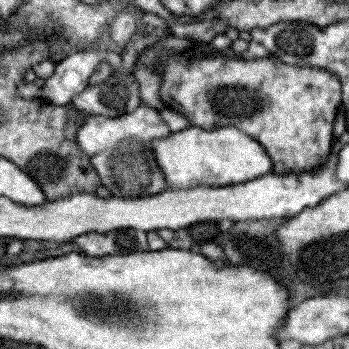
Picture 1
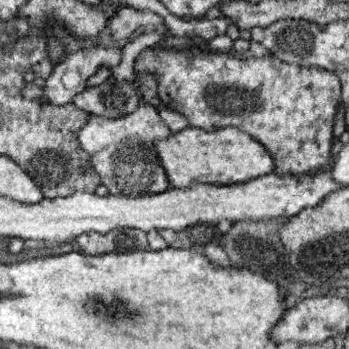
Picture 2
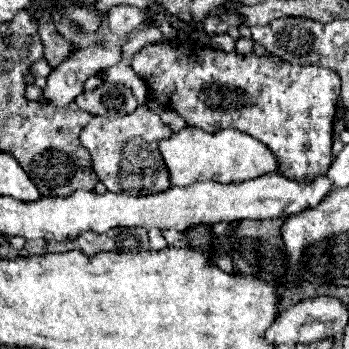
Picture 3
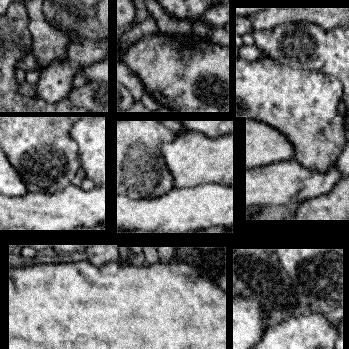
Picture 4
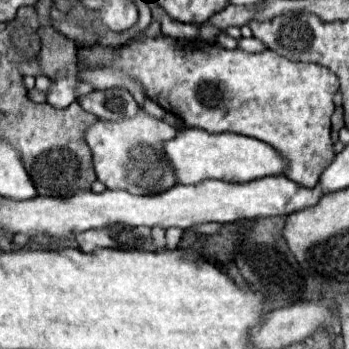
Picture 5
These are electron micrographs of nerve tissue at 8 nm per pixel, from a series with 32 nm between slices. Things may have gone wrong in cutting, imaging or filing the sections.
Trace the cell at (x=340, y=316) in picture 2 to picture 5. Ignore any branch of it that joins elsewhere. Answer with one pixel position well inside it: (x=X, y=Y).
(x=281, y=328)

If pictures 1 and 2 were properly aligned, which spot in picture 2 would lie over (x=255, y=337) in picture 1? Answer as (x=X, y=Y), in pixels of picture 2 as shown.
(x=255, y=337)

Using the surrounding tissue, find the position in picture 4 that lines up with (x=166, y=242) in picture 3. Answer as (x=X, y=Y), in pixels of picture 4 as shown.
(x=159, y=256)

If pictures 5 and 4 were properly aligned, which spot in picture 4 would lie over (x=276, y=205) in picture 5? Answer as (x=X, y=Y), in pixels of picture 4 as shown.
(x=289, y=191)

